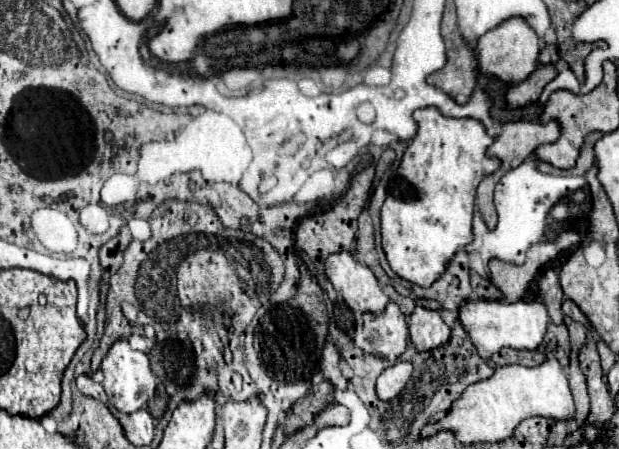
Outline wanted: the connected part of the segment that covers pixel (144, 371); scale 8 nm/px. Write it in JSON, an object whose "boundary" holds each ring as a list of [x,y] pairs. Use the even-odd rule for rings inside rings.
{"boundary":[[[117,340],[107,356],[101,362],[103,370],[103,390],[107,394],[107,400],[119,410],[119,412],[135,412],[139,408],[145,408],[147,402],[155,396],[155,386],[157,378],[153,376],[149,368],[149,358],[147,354],[133,350],[127,340]]]}

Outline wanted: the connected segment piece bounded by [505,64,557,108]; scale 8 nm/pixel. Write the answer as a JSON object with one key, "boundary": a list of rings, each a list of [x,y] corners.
{"boundary":[[[553,64],[547,66],[539,66],[535,72],[531,72],[531,76],[527,80],[523,80],[517,86],[511,86],[505,94],[505,102],[507,108],[519,108],[519,106],[527,106],[531,102],[535,102],[541,94],[541,90],[545,88],[545,84],[555,78],[557,70]]]}

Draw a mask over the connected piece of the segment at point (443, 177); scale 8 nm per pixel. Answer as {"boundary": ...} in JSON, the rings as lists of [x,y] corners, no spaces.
{"boundary":[[[421,108],[413,114],[413,120],[417,122],[417,134],[415,138],[411,140],[411,144],[407,146],[405,154],[403,154],[403,160],[399,164],[399,174],[395,174],[391,178],[391,186],[387,188],[387,200],[381,208],[381,234],[383,234],[383,250],[385,250],[385,256],[387,256],[387,262],[391,266],[391,270],[401,276],[403,280],[409,280],[413,284],[419,284],[419,286],[431,286],[443,272],[445,272],[445,266],[447,262],[451,260],[451,256],[461,248],[461,246],[467,246],[471,240],[473,240],[473,234],[471,234],[471,218],[473,218],[473,208],[475,208],[475,190],[479,186],[479,182],[489,176],[491,172],[495,172],[499,168],[499,160],[497,158],[487,158],[485,156],[485,150],[493,144],[493,138],[487,136],[485,132],[485,126],[479,122],[479,120],[473,120],[473,118],[445,118],[443,114],[439,114],[435,108]]]}

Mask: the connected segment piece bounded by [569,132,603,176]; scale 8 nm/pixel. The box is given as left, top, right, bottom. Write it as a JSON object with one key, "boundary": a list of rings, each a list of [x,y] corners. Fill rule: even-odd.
{"boundary":[[[591,132],[587,134],[587,140],[583,140],[583,148],[579,154],[577,164],[569,170],[569,174],[585,174],[593,164],[595,164],[595,156],[593,156],[593,144],[603,136],[603,132]]]}

